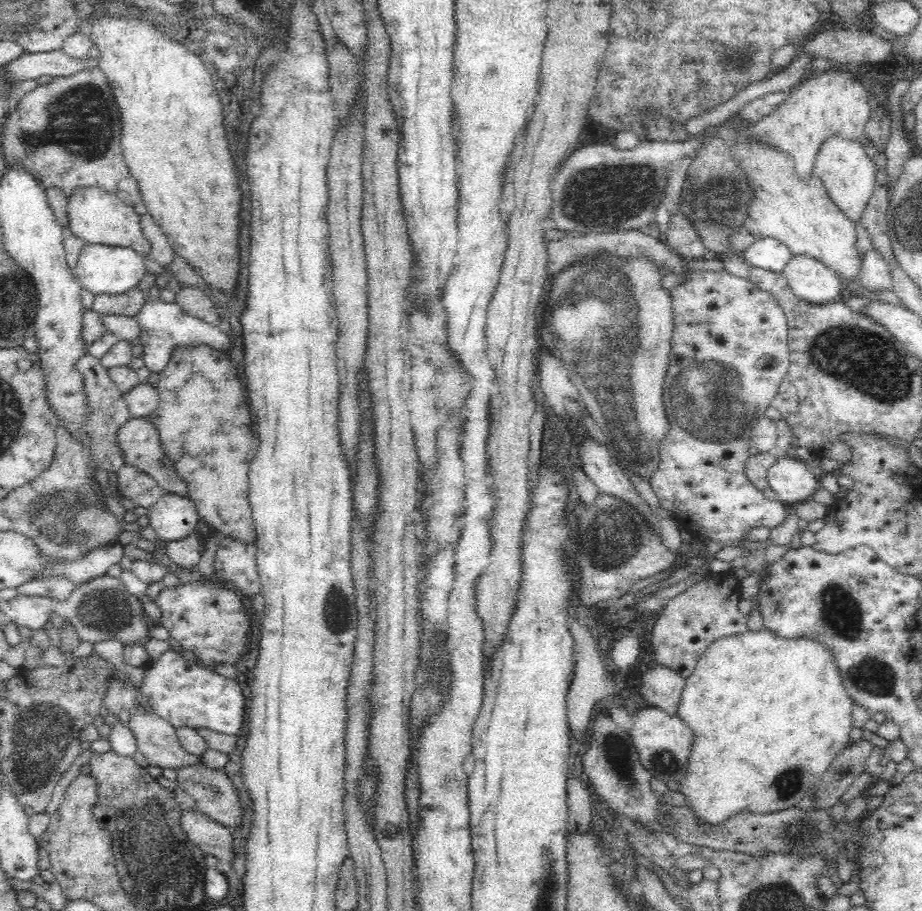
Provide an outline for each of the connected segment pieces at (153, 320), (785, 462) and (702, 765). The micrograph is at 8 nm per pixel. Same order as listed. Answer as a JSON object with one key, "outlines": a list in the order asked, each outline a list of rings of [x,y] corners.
{"outlines":[[[[146,294],[143,305],[135,314],[135,319],[141,326],[139,337],[140,344],[142,344],[144,366],[149,368],[152,373],[162,372],[170,362],[172,352],[180,346],[207,344],[225,354],[227,354],[229,348],[232,348],[232,341],[228,338],[228,333],[204,319],[185,313],[178,303],[163,302],[160,297],[152,299]]],[[[780,458],[768,468],[767,477],[770,489],[789,507],[810,499],[820,488],[818,478],[798,458]]],[[[766,627],[758,631],[748,630],[737,635],[717,638],[704,651],[692,674],[685,679],[681,702],[678,704],[677,715],[694,730],[694,736],[696,736],[694,744],[692,744],[686,776],[678,782],[681,786],[680,793],[686,799],[686,806],[696,813],[696,817],[700,821],[710,823],[710,825],[721,823],[740,811],[766,814],[794,807],[800,800],[812,793],[815,784],[828,770],[831,762],[852,742],[849,736],[850,730],[853,728],[852,708],[854,708],[854,704],[855,702],[850,699],[842,685],[842,675],[838,671],[834,653],[816,639],[808,637],[787,639],[779,637],[778,634]]]]}

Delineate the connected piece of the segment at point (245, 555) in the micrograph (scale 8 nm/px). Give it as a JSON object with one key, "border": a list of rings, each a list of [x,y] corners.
{"border":[[[223,535],[218,539],[213,571],[216,578],[239,588],[238,594],[244,598],[261,592],[255,543],[246,543]]]}

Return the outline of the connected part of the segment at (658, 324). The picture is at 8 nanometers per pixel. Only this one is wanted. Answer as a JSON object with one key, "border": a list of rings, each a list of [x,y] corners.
{"border":[[[594,252],[590,258],[582,258],[576,264],[572,264],[572,266],[568,266],[565,270],[553,275],[554,288],[550,288],[550,302],[548,302],[548,312],[546,312],[546,316],[550,316],[550,320],[548,320],[550,328],[542,328],[542,344],[561,361],[571,383],[578,388],[578,393],[582,397],[585,408],[593,416],[594,421],[600,427],[600,432],[606,438],[608,451],[610,451],[612,457],[628,475],[629,473],[636,474],[636,476],[642,476],[646,481],[650,481],[650,475],[660,465],[659,449],[662,440],[666,438],[670,431],[670,424],[663,403],[663,386],[669,365],[668,354],[670,354],[673,333],[673,312],[669,291],[663,288],[660,283],[660,279],[664,274],[665,272],[659,270],[659,267],[653,263],[649,256],[643,256],[643,254],[636,256],[636,258],[619,258],[619,256],[613,256],[613,254],[607,254],[607,252]]]}

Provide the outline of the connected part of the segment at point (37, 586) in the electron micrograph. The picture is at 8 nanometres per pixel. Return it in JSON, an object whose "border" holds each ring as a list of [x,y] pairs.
{"border":[[[54,576],[54,578],[30,578],[28,582],[17,586],[17,591],[24,596],[46,596],[57,601],[65,601],[75,587],[70,579]]]}

